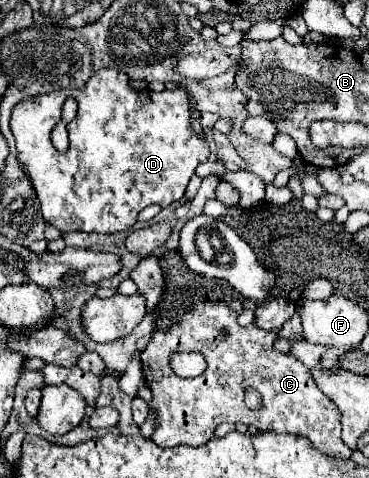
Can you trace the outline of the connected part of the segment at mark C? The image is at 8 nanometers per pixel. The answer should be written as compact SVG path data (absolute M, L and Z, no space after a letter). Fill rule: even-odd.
M221 301L195 303L195 307L181 315L169 329L153 331L149 345L141 351L145 381L153 391L149 407L157 411L157 427L151 439L159 447L197 447L207 443L213 437L215 427L227 421L255 425L259 431L301 435L321 453L349 459L351 449L341 439L339 409L315 385L303 363L273 349L275 339L275 331L261 331L255 325L241 327L237 323L237 313ZM187 351L199 351L207 361L205 373L195 379L175 375L169 365L169 355ZM245 387L255 387L261 393L261 409L253 411L245 407Z

